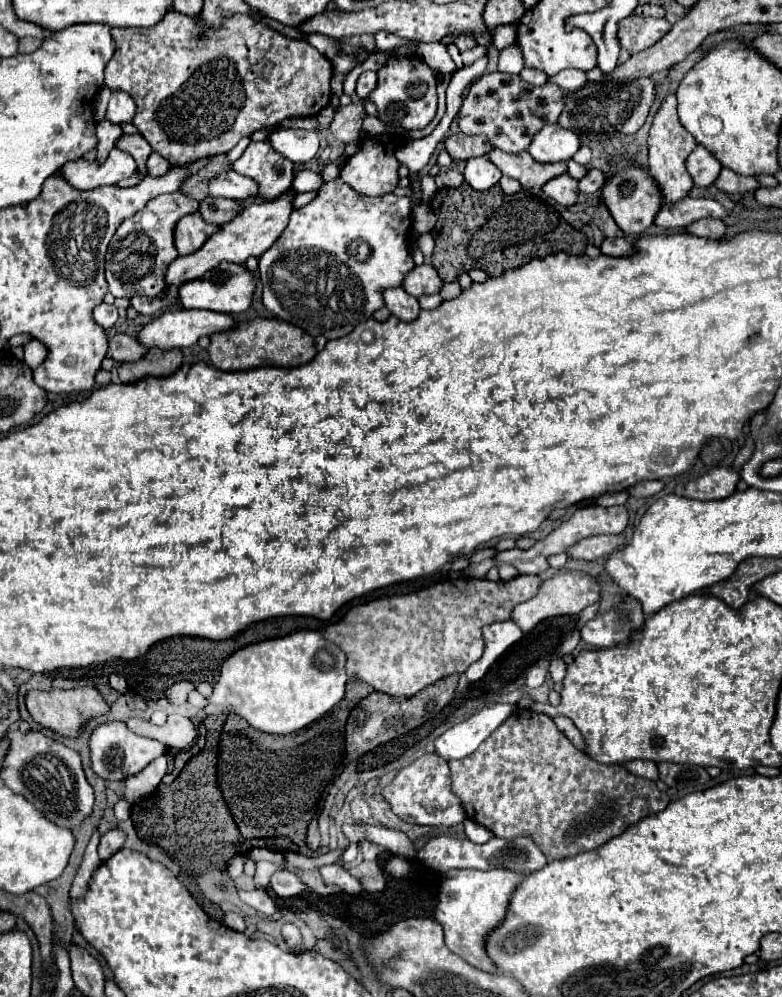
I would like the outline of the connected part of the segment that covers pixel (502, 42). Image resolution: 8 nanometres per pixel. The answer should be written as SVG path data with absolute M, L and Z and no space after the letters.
M504 24L504 26L498 26L494 32L492 32L492 46L496 50L504 50L508 46L512 46L516 40L516 26L514 24Z

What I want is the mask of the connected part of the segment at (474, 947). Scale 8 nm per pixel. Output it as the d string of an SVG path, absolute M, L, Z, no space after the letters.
M450 870L440 884L438 904L432 916L444 928L446 946L450 948L450 952L454 952L478 970L498 972L496 964L486 952L486 938L504 922L510 898L522 880L524 876L514 874L512 870Z

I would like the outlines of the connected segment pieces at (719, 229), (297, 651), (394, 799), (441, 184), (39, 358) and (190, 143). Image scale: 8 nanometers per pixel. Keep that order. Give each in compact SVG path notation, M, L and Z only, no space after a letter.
M702 218L702 220L696 220L692 222L690 226L686 226L686 230L694 236L706 236L706 238L724 238L724 232L726 232L726 226L722 220L716 220L716 218Z
M322 630L292 632L282 638L244 646L242 650L226 658L220 670L220 680L214 686L214 694L210 700L214 704L232 708L246 722L250 722L250 726L254 726L256 730L262 730L266 734L290 734L322 718L326 712L332 710L334 704L342 700L344 688L348 682L344 664L346 664L346 654L340 650L340 646L326 640Z
M428 752L402 768L396 778L380 790L382 798L390 804L392 812L406 822L420 826L456 826L466 820L466 812L456 794L452 794L452 778L448 760L436 752Z
M440 170L438 176L434 176L434 182L438 188L456 188L462 184L462 174L456 170Z
M30 340L24 346L24 362L30 368L38 368L46 360L46 356L48 356L48 350L46 350L46 346L40 340Z
M170 10L166 14L166 18L162 22L158 22L158 26L150 26L150 28L142 28L142 30L126 30L126 28L112 30L112 38L116 42L116 54L114 54L114 58L106 66L106 80L104 80L104 84L110 90L122 90L122 92L132 96L132 100L138 106L136 118L134 118L132 124L148 140L152 150L158 152L162 158L166 158L172 166L182 166L182 164L188 164L188 162L194 162L198 158L206 158L206 156L212 156L212 154L224 154L228 150L232 150L242 138L248 138L248 136L252 136L254 132L258 132L262 128L274 128L274 126L278 126L286 118L298 118L298 116L310 116L310 114L314 116L314 114L318 114L322 108L326 108L330 104L330 78L332 78L332 64L330 64L330 60L326 56L322 56L308 42L288 40L280 32L272 30L268 24L256 22L256 20L252 20L246 14L232 16L232 18L224 20L224 24L222 24L222 28L218 32L208 32L206 38L198 38L196 18L186 18L184 14L178 14L176 10Z

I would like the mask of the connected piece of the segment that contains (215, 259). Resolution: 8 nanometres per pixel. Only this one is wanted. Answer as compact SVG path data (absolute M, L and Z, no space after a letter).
M286 190L282 192L280 196L276 196L274 200L270 202L262 202L262 204L250 204L246 206L238 218L230 220L228 224L222 224L220 230L216 234L212 234L204 246L194 252L194 254L188 254L188 256L178 256L168 272L166 272L166 282L168 284L184 284L188 280L194 280L194 278L200 278L202 274L206 274L208 270L216 268L222 260L228 260L228 262L238 262L238 264L244 264L250 256L260 256L264 254L264 250L268 250L282 234L282 230L286 230L288 226L288 220L290 220L290 214L294 210L294 198L296 198L296 190Z

